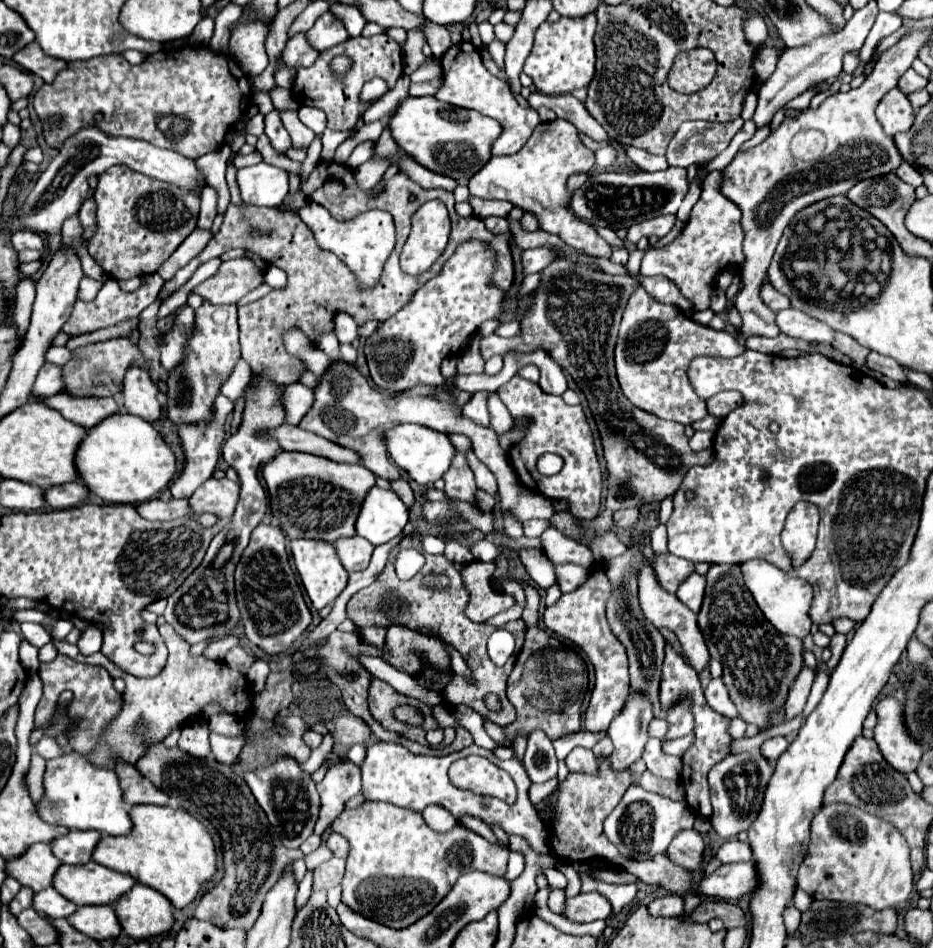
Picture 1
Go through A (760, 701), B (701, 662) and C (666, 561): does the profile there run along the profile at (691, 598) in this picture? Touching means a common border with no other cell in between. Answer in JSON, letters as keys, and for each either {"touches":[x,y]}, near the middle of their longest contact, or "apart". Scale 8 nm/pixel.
{"A":{"touches":[702,600]},"B":{"touches":[684,604]},"C":{"touches":[682,582]}}

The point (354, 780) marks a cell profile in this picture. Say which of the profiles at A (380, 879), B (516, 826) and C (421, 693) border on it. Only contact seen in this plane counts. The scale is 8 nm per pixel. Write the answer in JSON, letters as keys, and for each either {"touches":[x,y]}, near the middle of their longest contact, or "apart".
{"A":{"touches":[336,817]},"B":{"touches":[361,779]},"C":"apart"}

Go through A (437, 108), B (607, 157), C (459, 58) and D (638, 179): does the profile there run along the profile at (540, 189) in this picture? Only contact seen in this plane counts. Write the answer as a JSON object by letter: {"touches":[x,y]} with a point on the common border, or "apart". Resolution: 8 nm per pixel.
{"A":{"touches":[480,168]},"B":{"touches":[595,160]},"C":{"touches":[524,144]},"D":{"touches":[569,206]}}

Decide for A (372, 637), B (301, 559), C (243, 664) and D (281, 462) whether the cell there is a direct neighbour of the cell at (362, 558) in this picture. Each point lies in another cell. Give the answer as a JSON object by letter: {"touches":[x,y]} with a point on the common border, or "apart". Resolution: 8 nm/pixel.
{"A":"apart","B":{"touches":[340,560]},"C":"apart","D":{"touches":[343,537]}}

